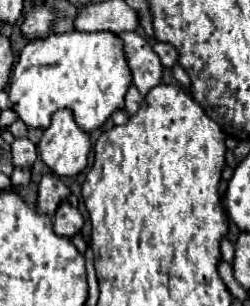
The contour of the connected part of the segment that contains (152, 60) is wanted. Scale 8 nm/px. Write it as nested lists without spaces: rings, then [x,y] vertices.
[[[121,32],[119,38],[123,40],[123,50],[125,50],[127,64],[133,76],[133,84],[145,96],[153,86],[161,82],[163,66],[159,62],[159,56],[153,52],[149,42],[141,38],[139,34]]]

